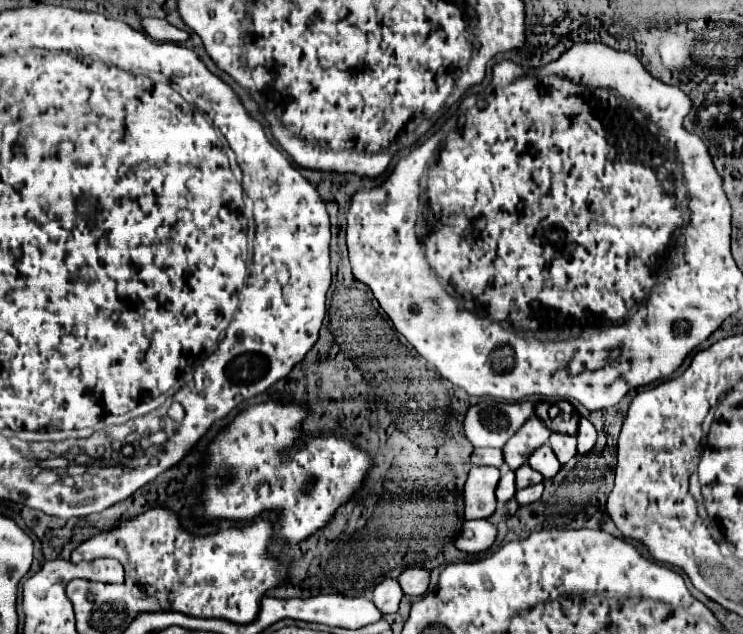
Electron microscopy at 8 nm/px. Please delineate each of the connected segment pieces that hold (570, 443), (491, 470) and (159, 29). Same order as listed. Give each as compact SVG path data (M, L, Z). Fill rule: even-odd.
M552 433L550 445L552 445L552 449L562 465L566 465L576 455L576 437L572 437L572 435Z
M472 467L464 485L466 519L488 519L496 511L496 485L500 471L496 467Z
M148 17L148 19L142 19L142 25L146 29L146 33L156 39L156 41L174 41L174 43L184 43L190 39L190 33L188 31L182 31L182 29L176 29L174 25L170 25L166 19L154 19L154 17Z

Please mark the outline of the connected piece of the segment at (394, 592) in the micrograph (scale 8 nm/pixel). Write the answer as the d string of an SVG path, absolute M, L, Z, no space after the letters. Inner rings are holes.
M384 579L374 589L372 601L384 615L388 615L388 613L396 613L398 611L398 603L400 603L402 597L404 597L404 593L402 593L400 583L396 579Z

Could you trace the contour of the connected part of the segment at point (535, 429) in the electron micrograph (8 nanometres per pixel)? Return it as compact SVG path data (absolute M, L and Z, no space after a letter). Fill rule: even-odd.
M536 415L528 419L528 423L524 423L524 427L504 447L508 467L514 471L520 469L528 461L528 455L532 455L532 451L536 451L548 441L550 433L552 431Z

